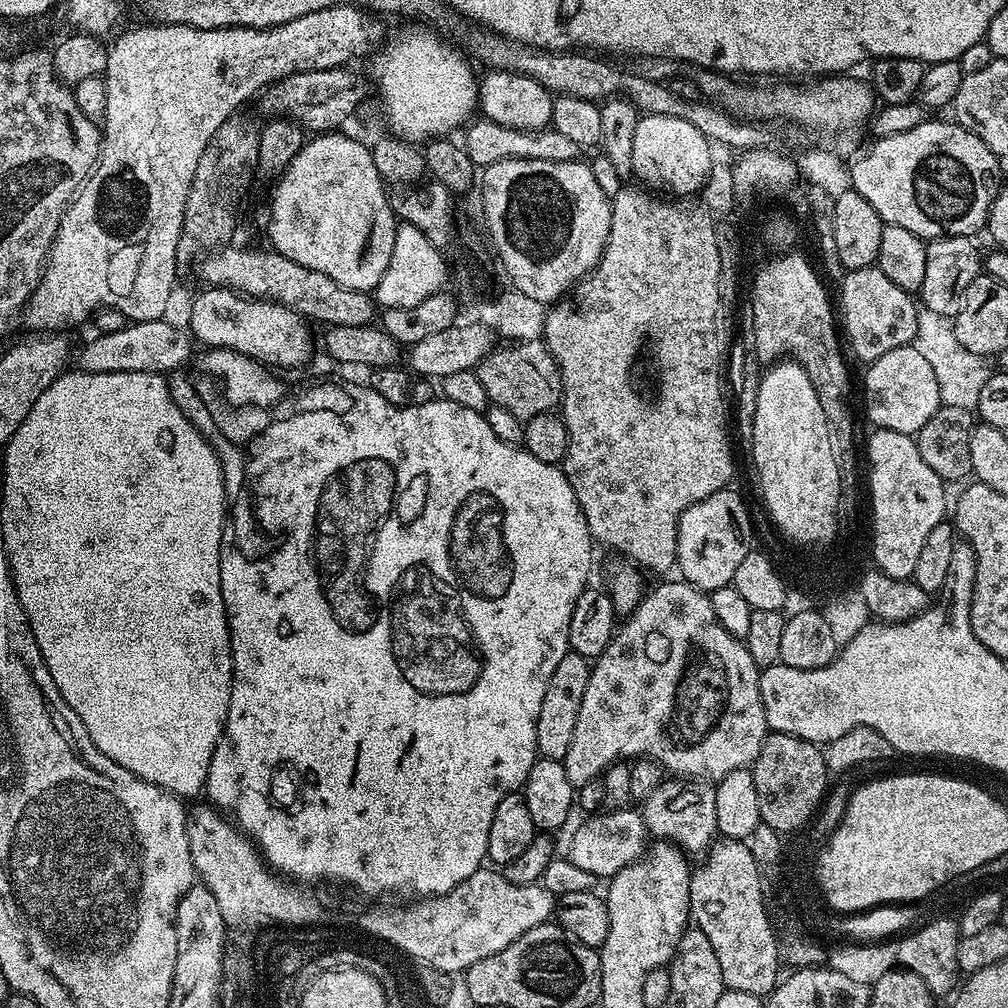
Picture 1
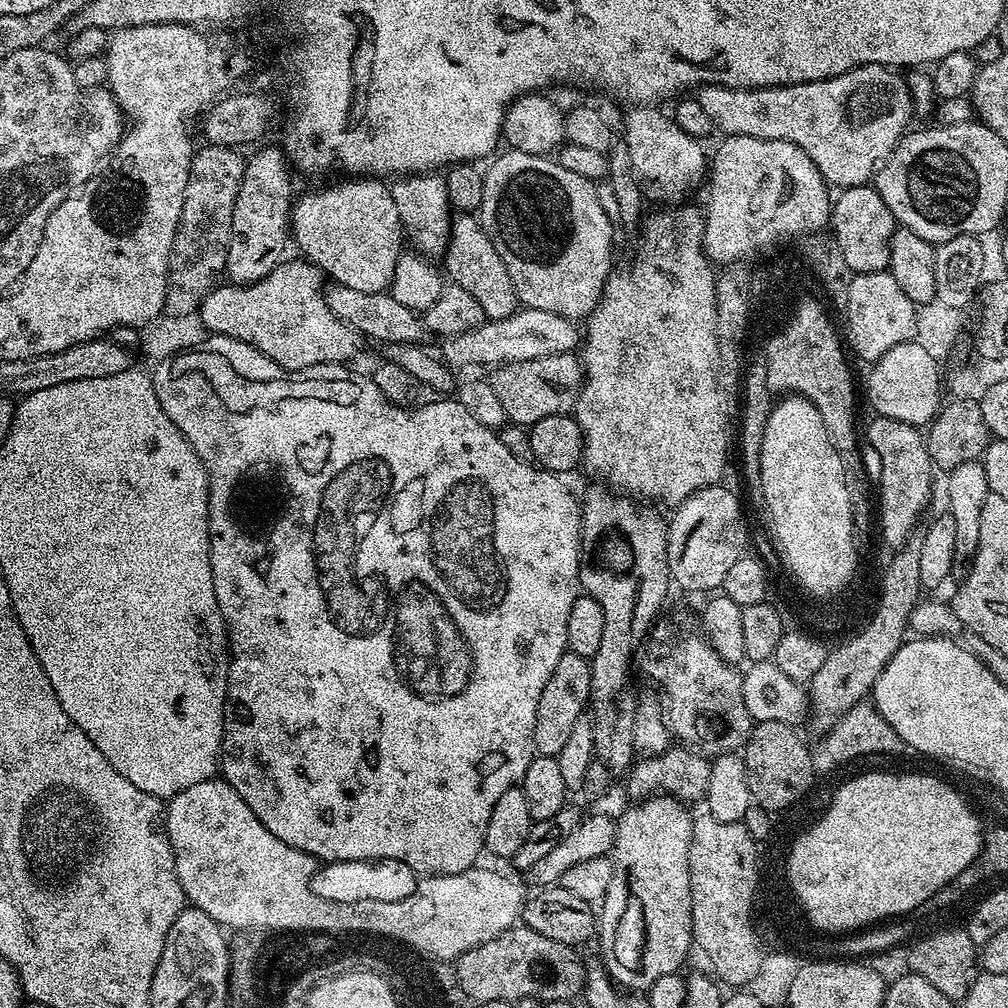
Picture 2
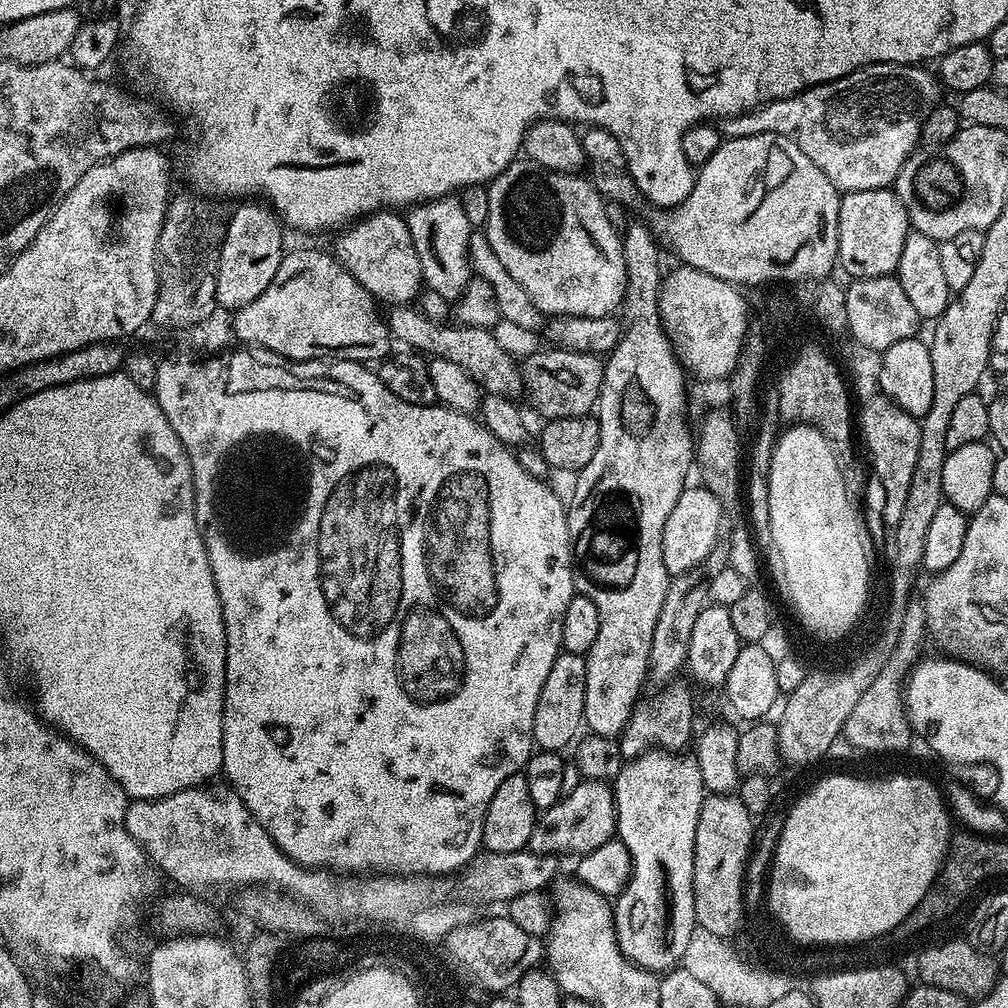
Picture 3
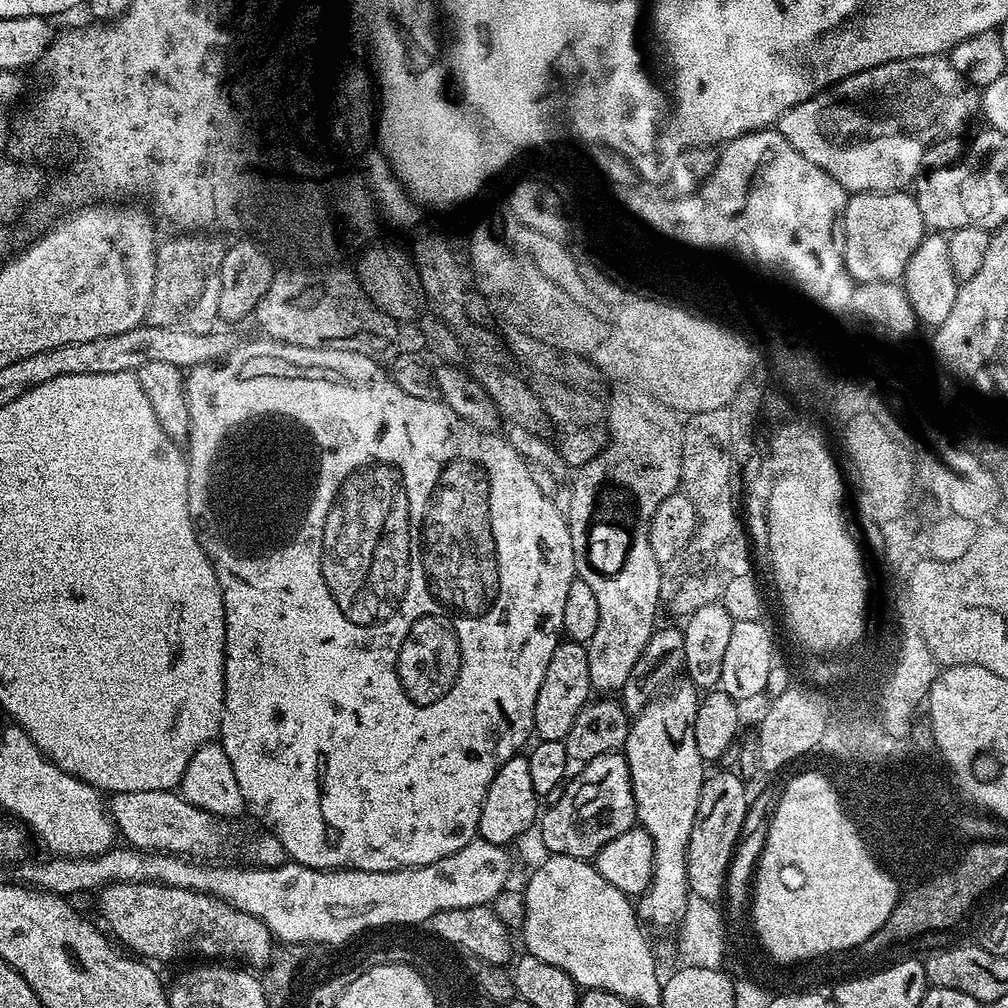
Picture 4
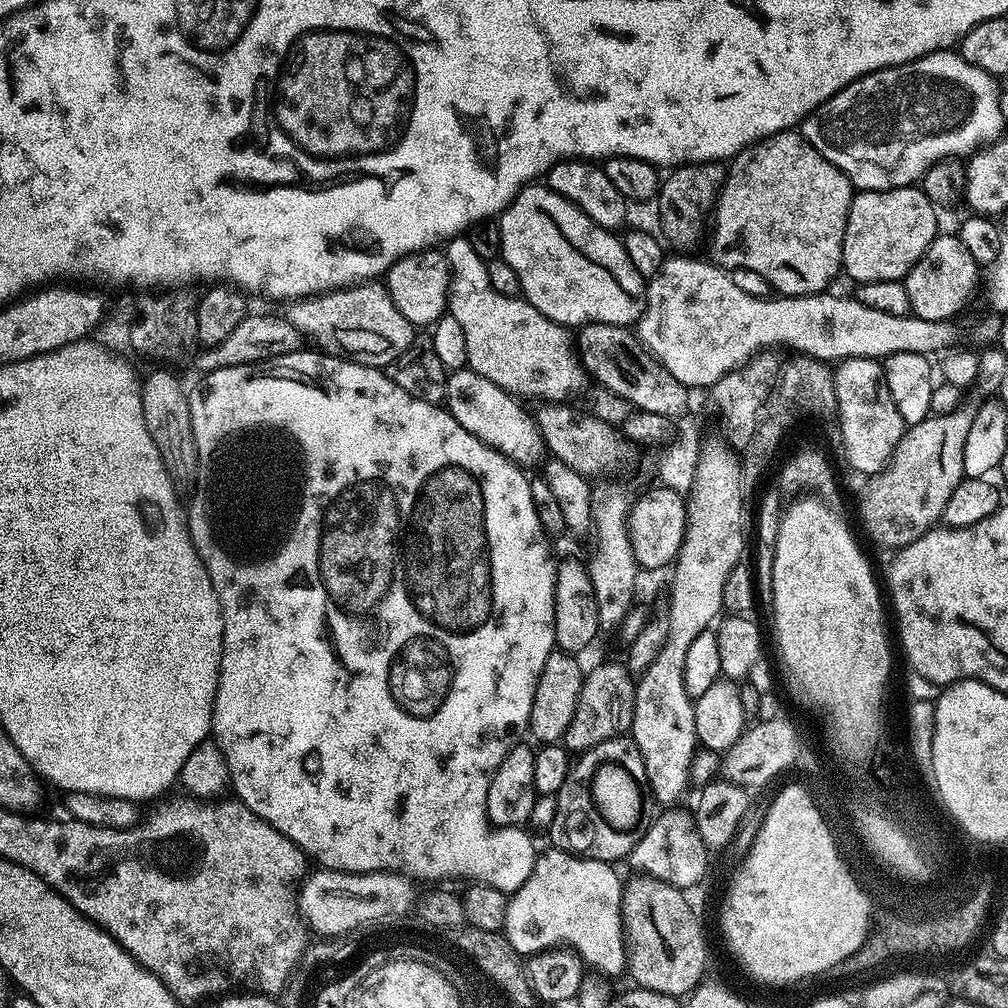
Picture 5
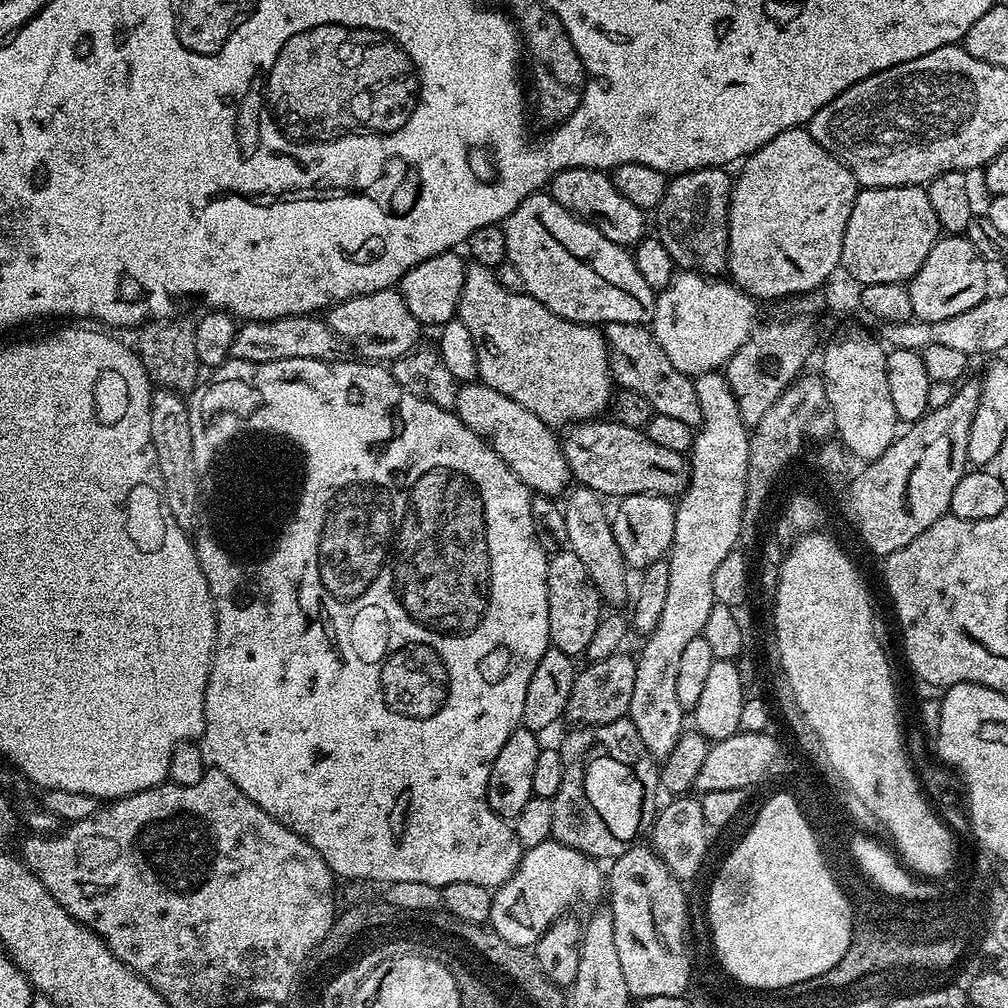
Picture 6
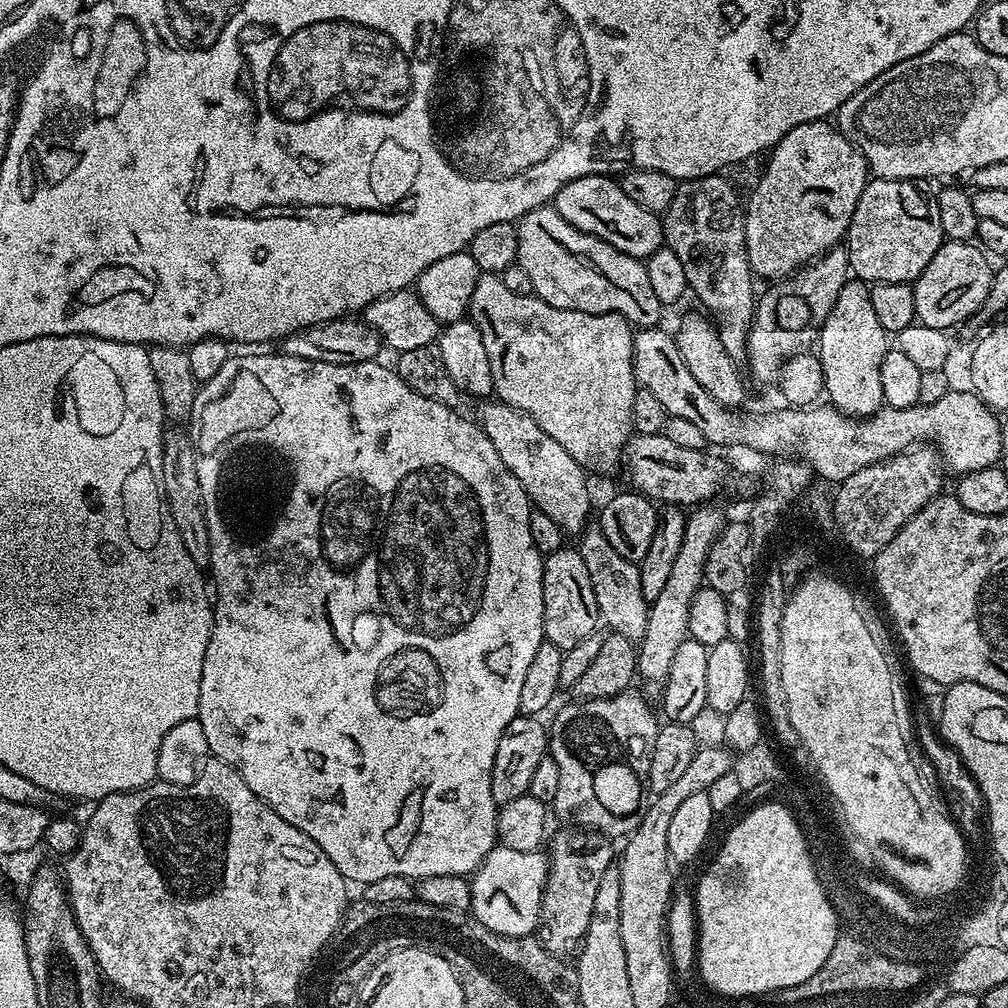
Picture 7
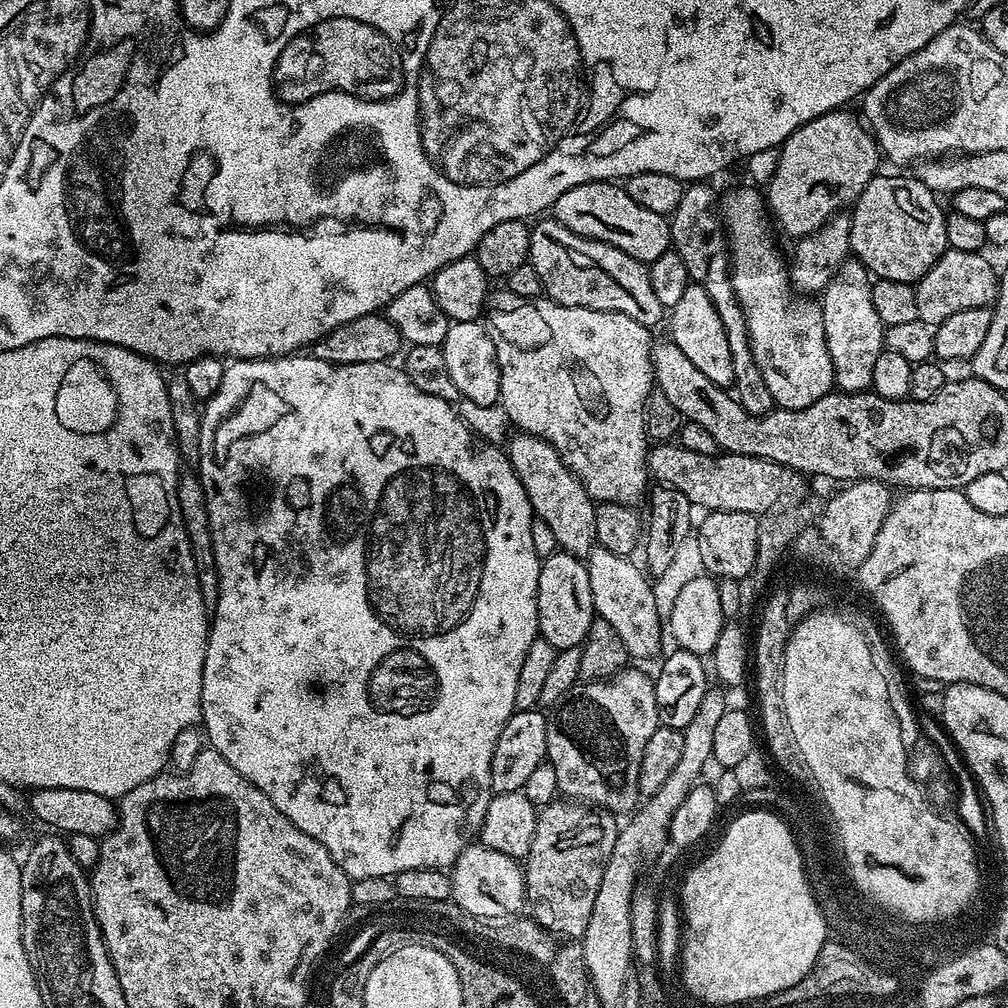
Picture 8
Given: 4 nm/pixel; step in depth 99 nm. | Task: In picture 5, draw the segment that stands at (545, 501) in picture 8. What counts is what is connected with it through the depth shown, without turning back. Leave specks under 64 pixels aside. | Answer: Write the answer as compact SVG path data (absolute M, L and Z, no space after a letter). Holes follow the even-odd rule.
M465 366L449 371L444 398L449 414L462 427L508 460L528 466L531 460L539 458L540 452L545 451L544 439L540 436L535 417L519 404L521 401L513 393L502 390L502 386L494 386L490 378L482 378L482 374L472 368Z

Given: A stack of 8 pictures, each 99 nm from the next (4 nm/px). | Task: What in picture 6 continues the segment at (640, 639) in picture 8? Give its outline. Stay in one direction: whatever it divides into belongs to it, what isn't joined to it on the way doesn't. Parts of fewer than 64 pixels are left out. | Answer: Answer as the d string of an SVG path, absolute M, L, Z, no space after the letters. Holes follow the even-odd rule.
M583 485L573 487L563 499L566 518L567 549L578 555L600 592L601 599L610 606L618 606L628 594L628 567L614 539L611 517L603 506L600 494Z

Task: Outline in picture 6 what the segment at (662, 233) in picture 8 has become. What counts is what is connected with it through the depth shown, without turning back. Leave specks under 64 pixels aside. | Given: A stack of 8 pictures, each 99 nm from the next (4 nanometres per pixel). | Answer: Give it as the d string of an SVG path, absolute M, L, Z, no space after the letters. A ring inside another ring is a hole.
M563 168L550 181L550 194L566 210L570 210L580 220L602 230L610 242L625 246L635 246L644 239L645 209L634 206L627 198L622 198L614 186L611 175L598 168Z

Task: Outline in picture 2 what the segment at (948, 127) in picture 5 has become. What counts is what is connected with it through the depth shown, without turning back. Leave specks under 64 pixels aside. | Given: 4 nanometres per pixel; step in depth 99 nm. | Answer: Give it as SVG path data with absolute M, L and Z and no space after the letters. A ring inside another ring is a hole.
M867 64L829 80L777 88L703 85L696 94L717 133L796 144L829 185L843 190L868 184L914 120L911 91L899 71Z

